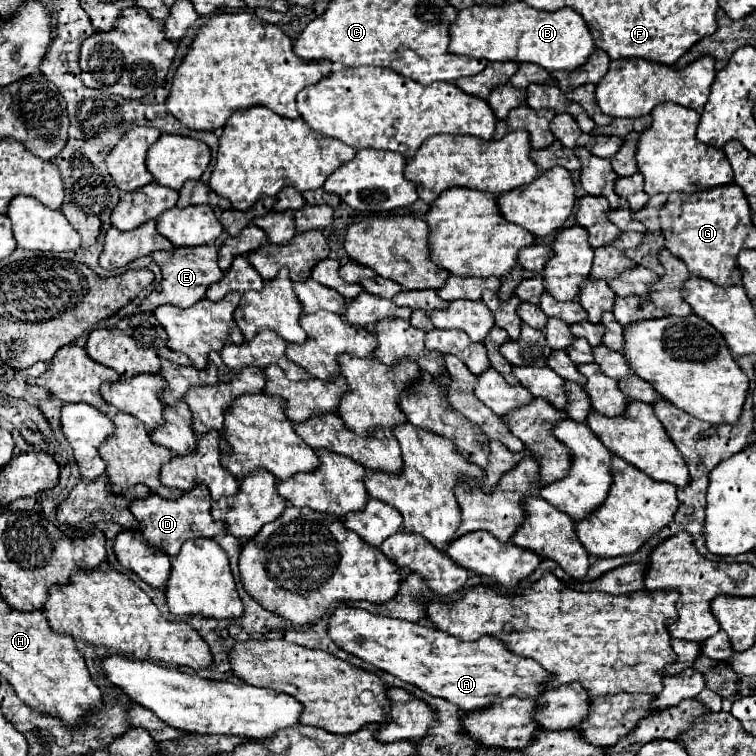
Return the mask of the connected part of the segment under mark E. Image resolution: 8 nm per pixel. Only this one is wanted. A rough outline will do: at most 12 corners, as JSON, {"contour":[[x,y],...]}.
{"contour":[[214,245],[154,251],[162,283],[142,301],[192,307],[224,273]]}

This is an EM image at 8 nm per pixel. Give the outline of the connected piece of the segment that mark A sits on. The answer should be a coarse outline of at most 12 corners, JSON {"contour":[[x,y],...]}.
{"contour":[[340,605],[346,653],[476,711],[538,699],[548,673],[496,637]]}

